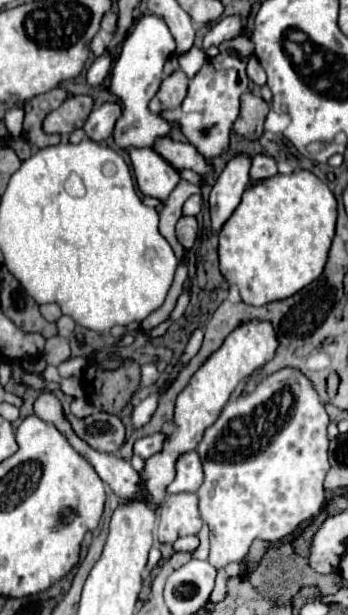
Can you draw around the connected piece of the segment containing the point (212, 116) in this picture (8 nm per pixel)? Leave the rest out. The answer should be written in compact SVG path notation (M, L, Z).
M231 52L209 58L195 78L191 78L187 98L181 104L183 116L179 120L179 128L187 142L195 146L205 160L213 160L229 148L231 128L239 116L239 96L247 92L247 82L249 78L245 72L245 60Z

